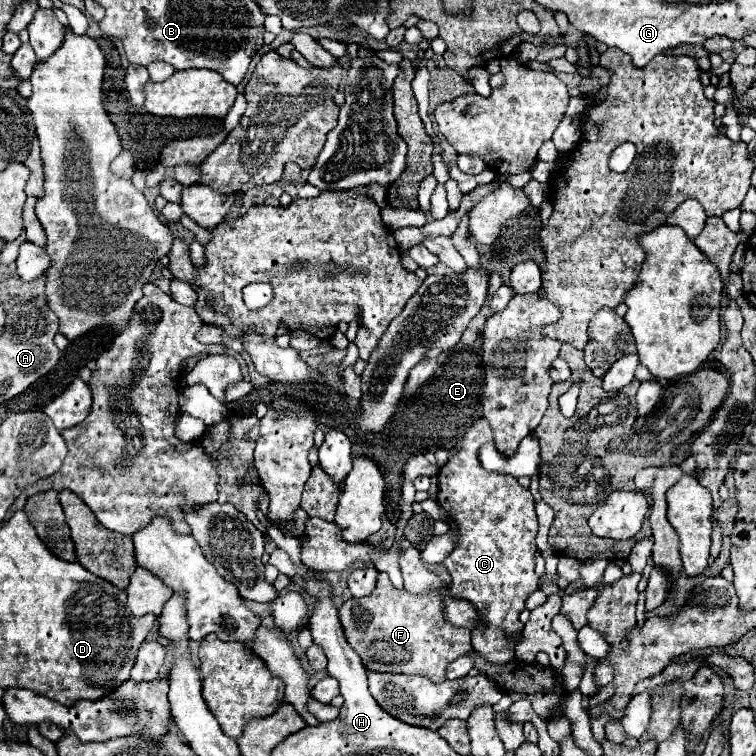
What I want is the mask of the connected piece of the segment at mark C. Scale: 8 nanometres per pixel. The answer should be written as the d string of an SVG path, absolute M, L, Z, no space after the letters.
M480 418L456 444L458 454L438 472L438 504L458 524L460 532L456 548L444 560L452 576L448 592L468 600L484 620L486 628L472 632L474 650L486 660L504 664L514 658L514 636L522 632L518 614L524 610L528 596L540 586L540 578L534 572L538 520L528 488L520 486L510 474L482 468L478 448L484 442L492 442L492 428Z

